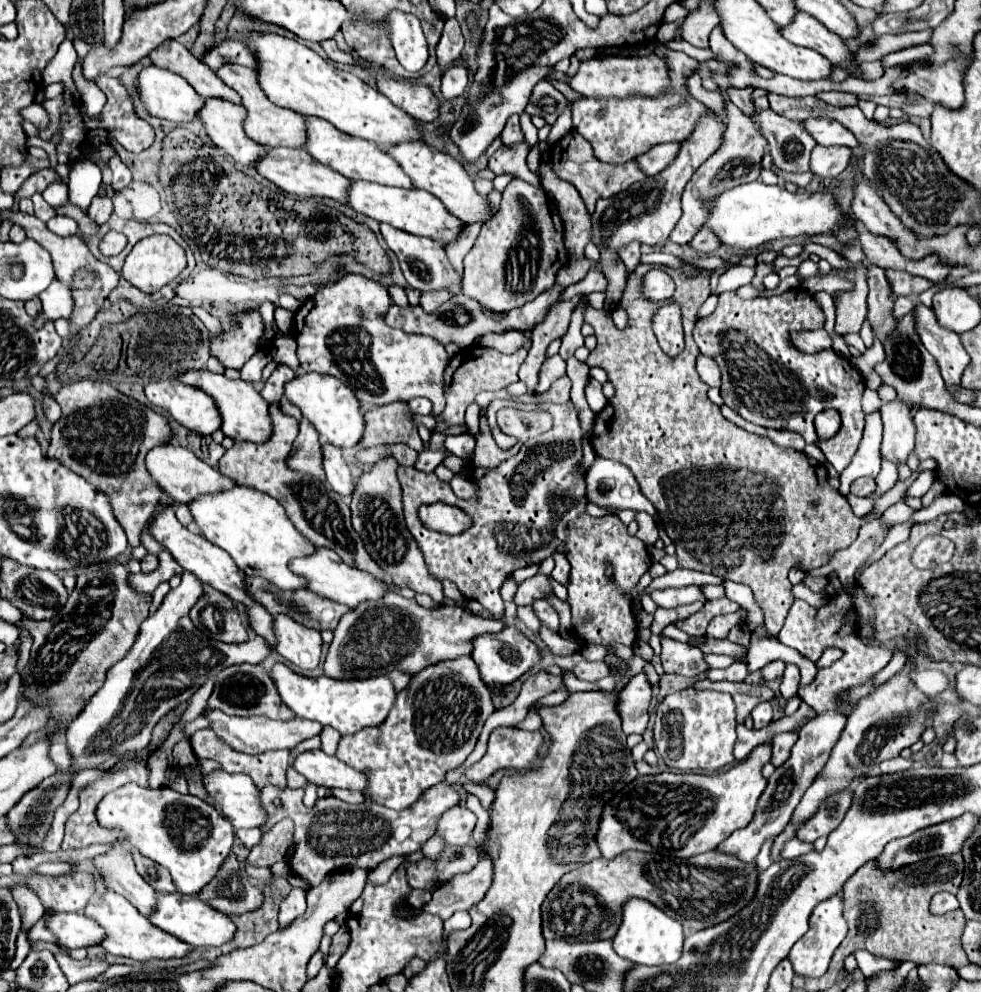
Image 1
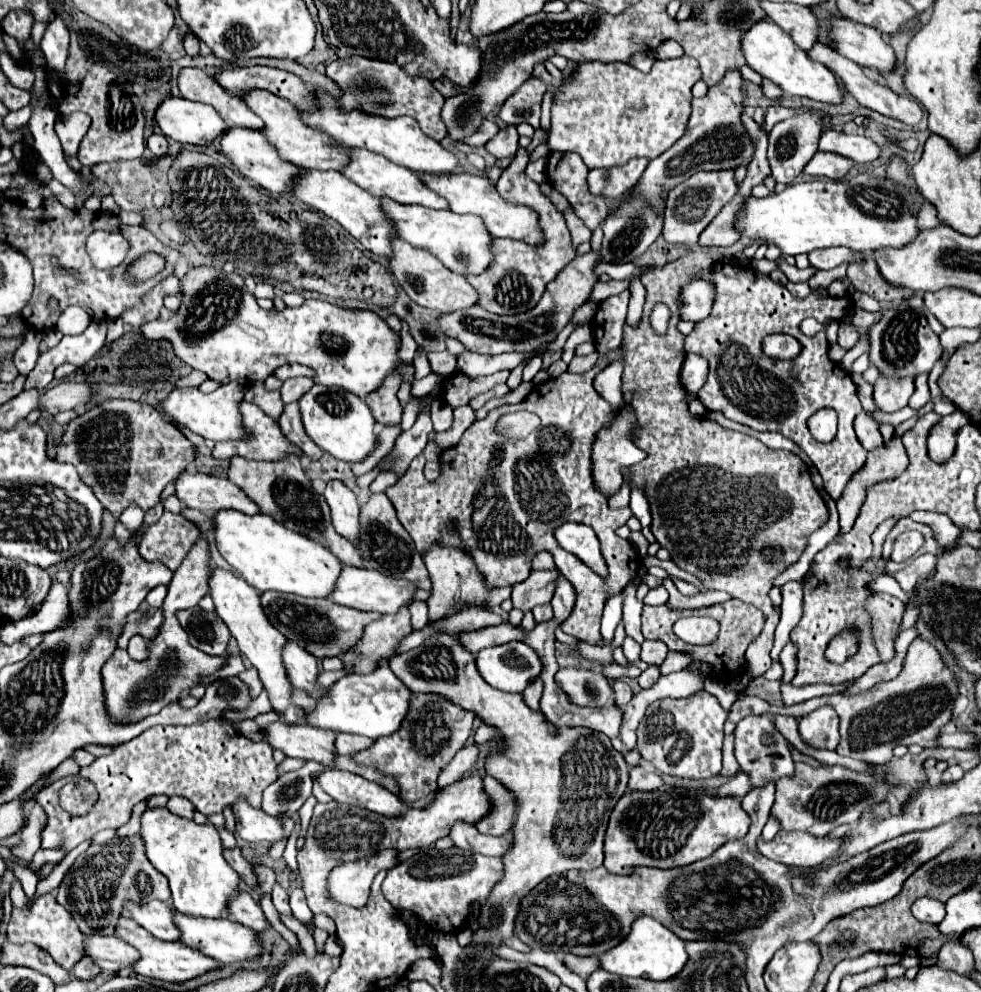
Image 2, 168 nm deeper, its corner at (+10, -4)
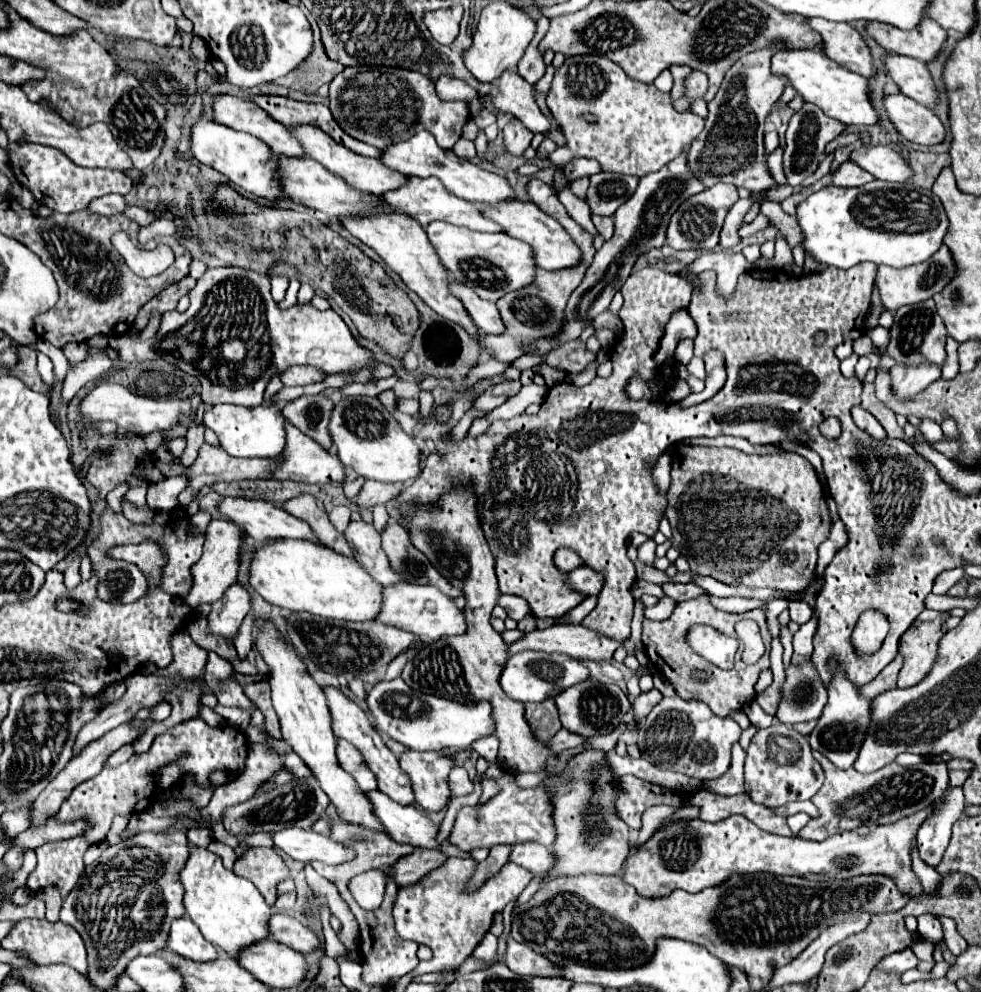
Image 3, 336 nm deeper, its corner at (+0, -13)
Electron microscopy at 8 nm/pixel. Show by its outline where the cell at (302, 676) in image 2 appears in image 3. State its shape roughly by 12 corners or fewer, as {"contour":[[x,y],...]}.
{"contour":[[334,687],[324,689],[336,737],[360,749],[380,791],[414,805],[398,757],[372,721]]}

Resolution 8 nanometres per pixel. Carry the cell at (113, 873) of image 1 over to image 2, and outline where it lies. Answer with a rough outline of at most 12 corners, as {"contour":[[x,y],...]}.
{"contour":[[124,902],[124,912],[160,940],[180,938],[172,906]]}

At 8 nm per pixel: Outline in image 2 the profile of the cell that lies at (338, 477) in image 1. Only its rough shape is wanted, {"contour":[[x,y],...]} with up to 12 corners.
{"contour":[[340,480],[326,484],[324,498],[338,534],[358,540],[358,500]]}

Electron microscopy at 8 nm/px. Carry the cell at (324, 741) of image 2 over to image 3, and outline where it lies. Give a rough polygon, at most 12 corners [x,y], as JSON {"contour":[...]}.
{"contour":[[338,739],[338,759],[364,791],[376,791],[376,775],[352,743]]}

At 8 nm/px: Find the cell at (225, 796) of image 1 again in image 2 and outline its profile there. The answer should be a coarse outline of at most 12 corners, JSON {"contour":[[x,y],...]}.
{"contour":[[246,798],[232,804],[236,834],[246,842],[282,838],[282,822],[252,808]]}

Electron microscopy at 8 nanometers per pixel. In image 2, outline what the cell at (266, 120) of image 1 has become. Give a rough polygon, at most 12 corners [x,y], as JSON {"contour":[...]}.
{"contour":[[248,90],[262,134],[288,162],[340,170],[346,146],[308,128],[286,98]]}

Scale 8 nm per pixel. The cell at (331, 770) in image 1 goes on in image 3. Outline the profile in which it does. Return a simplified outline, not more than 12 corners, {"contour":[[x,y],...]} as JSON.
{"contour":[[382,791],[368,797],[396,843],[442,847],[440,825]]}

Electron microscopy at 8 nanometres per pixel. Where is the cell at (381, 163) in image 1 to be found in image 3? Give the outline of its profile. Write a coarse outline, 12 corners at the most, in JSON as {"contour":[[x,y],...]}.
{"contour":[[410,177],[386,193],[422,227],[446,221],[504,231],[478,203],[452,195],[438,179]]}

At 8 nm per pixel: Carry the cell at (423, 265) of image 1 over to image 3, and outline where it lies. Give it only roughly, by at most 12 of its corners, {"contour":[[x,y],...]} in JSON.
{"contour":[[452,281],[472,321],[490,335],[502,335],[504,323],[494,303]]}

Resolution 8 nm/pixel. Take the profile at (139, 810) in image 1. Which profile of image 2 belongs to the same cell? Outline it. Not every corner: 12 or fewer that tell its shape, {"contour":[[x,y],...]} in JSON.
{"contour":[[146,808],[146,858],[178,912],[224,918],[238,874],[212,824]]}

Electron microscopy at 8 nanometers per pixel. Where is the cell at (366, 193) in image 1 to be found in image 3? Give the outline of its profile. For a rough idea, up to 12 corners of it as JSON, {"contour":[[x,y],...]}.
{"contour":[[444,221],[426,233],[448,275],[496,303],[536,279],[532,247]]}

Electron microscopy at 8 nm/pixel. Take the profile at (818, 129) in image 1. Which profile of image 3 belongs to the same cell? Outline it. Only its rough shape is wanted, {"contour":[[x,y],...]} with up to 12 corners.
{"contour":[[862,145],[850,159],[876,179],[906,183],[908,161],[890,147]]}

